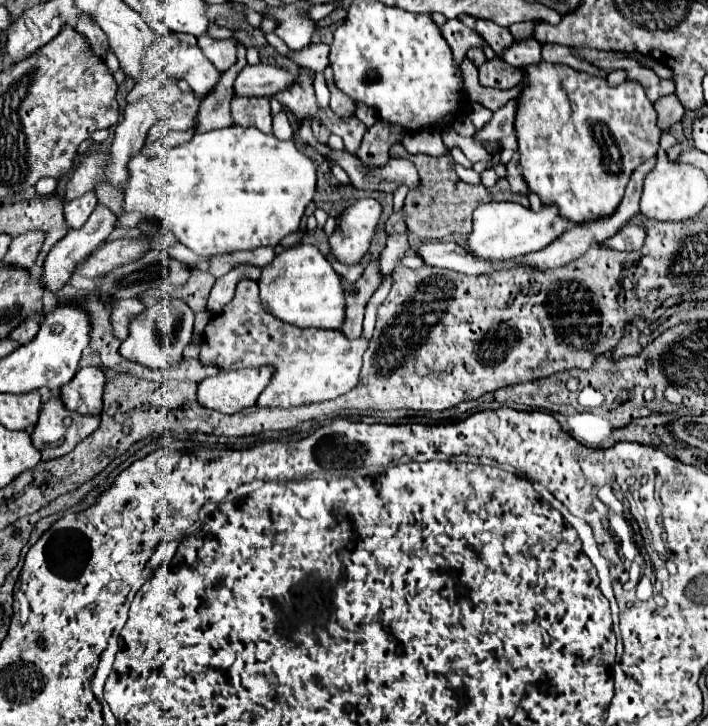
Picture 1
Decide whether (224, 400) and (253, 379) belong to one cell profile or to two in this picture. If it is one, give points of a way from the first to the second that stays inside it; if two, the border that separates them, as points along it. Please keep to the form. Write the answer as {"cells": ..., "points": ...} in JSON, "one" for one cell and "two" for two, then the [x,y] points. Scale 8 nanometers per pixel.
{"cells":"one","points":[[226,397]]}

